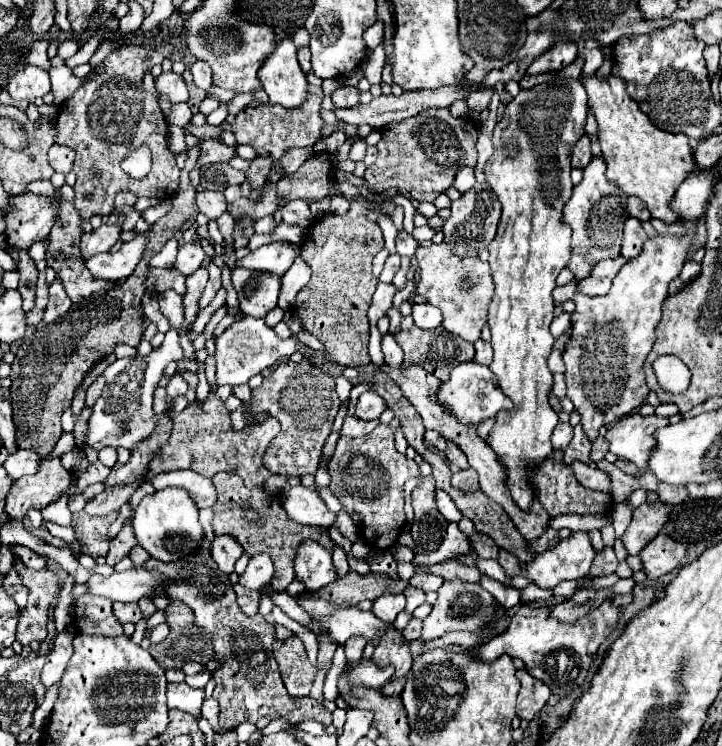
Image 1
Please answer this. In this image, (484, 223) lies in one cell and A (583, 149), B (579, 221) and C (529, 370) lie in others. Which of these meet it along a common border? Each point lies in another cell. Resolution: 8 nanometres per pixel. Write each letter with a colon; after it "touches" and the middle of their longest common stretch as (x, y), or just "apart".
A: apart
B: apart
C: touches (501, 210)

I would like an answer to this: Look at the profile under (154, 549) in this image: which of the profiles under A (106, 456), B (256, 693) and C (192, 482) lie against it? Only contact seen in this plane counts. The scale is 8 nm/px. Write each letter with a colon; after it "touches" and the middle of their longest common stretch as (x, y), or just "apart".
A: apart
B: touches (176, 560)
C: touches (184, 489)

